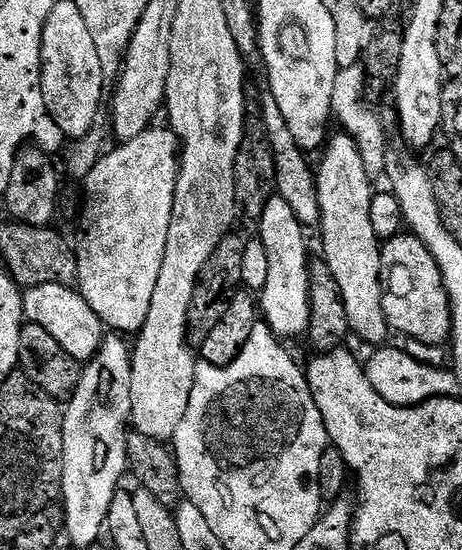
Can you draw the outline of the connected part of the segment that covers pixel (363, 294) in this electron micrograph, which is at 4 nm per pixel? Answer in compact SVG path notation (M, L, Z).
M369 184L354 192L349 189L343 190L343 193L338 189L330 189L327 191L327 189L324 188L324 185L319 186L317 188L318 217L320 218L320 222L322 221L322 253L326 256L326 265L330 268L331 275L334 276L334 280L332 281L337 288L339 297L341 298L343 309L346 312L346 318L349 321L349 328L353 330L354 333L362 333L362 337L366 341L382 341L385 339L386 335L388 336L388 328L381 309L381 297L383 293L383 281L381 280L382 250L380 248L380 239L376 236L376 234L374 234L374 228L370 222L370 211L372 208L372 202L370 202L371 193L372 189Z

